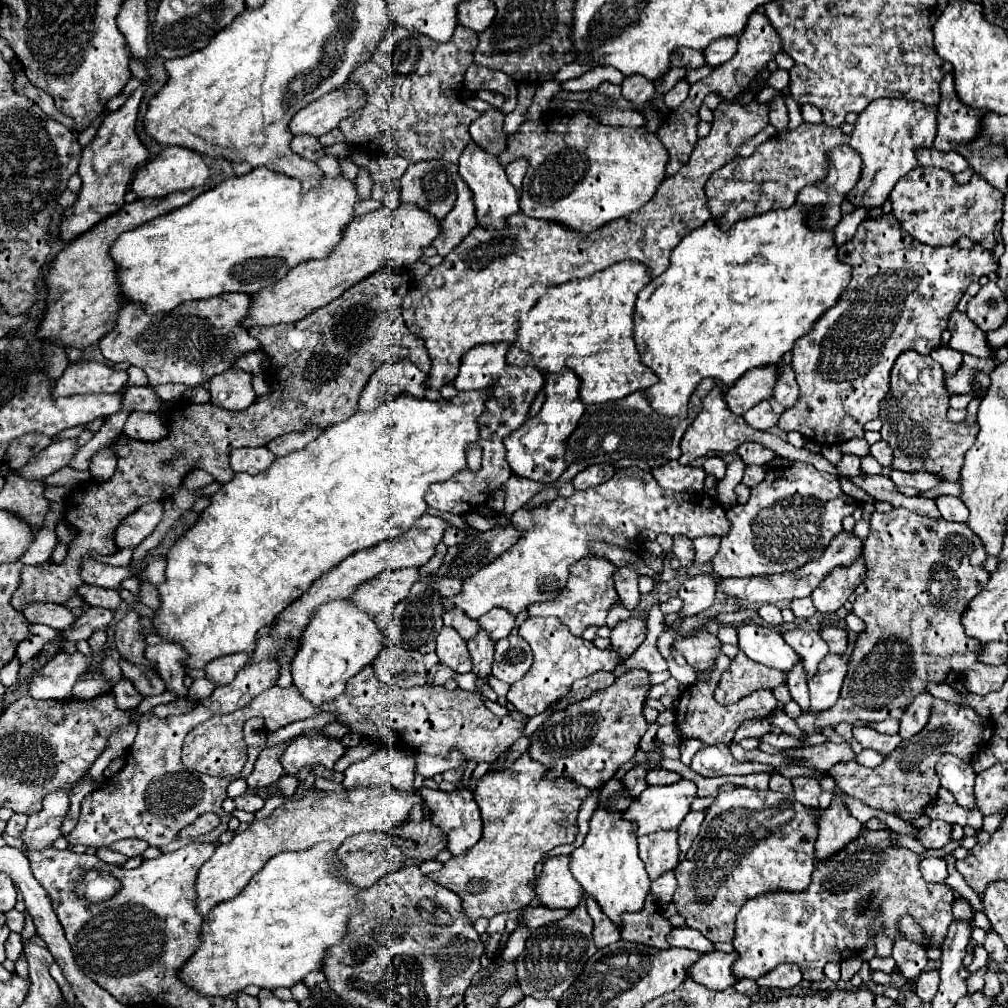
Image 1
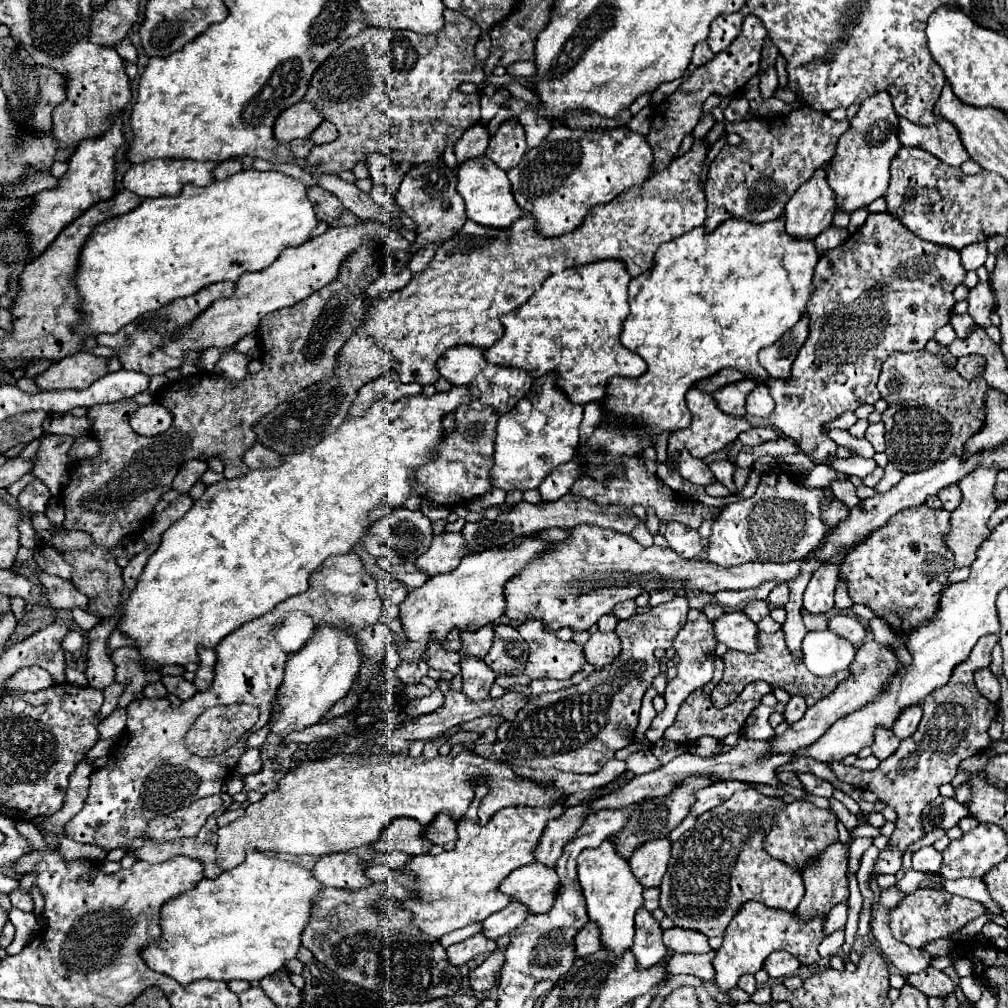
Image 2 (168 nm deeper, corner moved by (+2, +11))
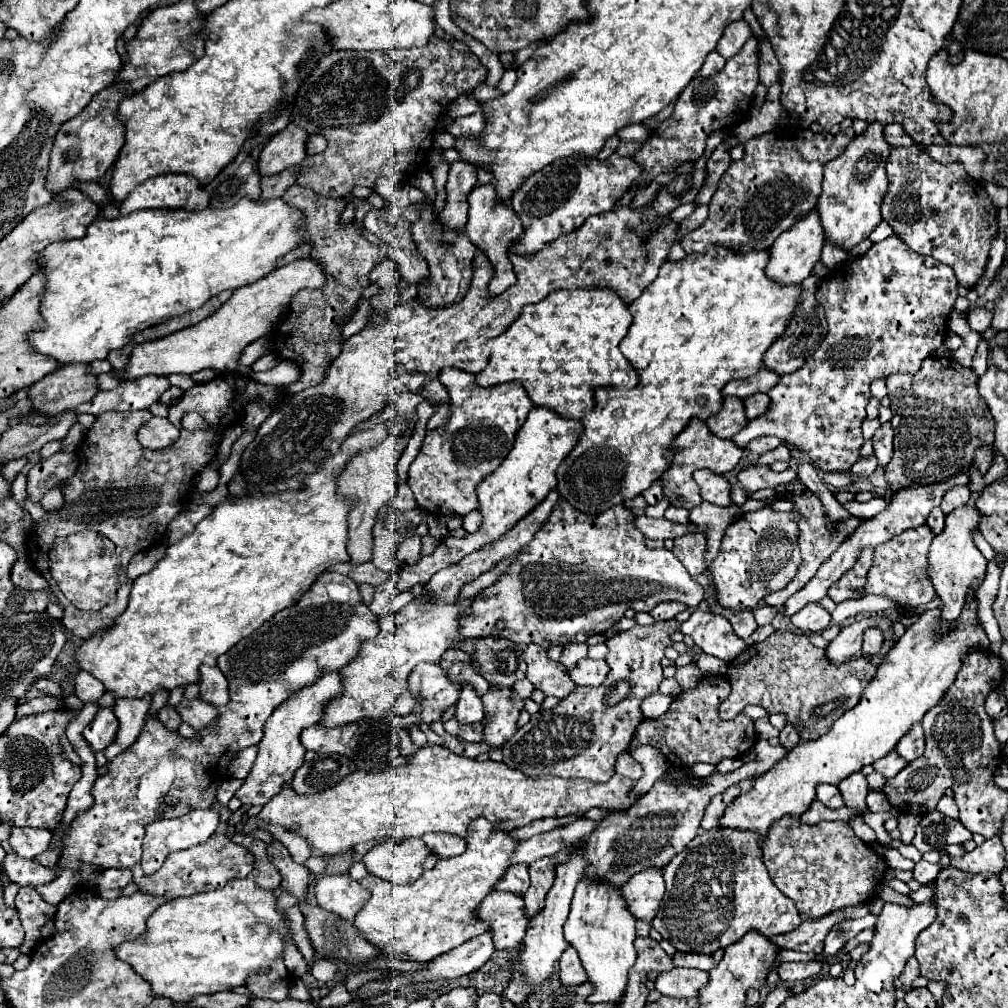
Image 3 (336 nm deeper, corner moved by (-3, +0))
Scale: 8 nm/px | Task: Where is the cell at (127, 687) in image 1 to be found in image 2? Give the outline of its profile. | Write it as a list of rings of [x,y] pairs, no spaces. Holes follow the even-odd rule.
[[[113,682],[111,686],[107,686],[107,688],[103,690],[103,692],[105,692],[105,702],[103,702],[101,712],[99,712],[101,718],[109,716],[109,714],[117,708],[117,704],[119,704],[119,696],[121,696],[123,690],[125,690],[125,684],[117,684],[117,682]]]

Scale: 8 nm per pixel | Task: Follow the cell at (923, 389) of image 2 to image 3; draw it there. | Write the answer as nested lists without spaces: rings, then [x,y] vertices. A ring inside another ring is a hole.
[[[932,355],[922,361],[922,367],[914,375],[890,375],[886,379],[888,397],[892,401],[892,427],[894,427],[894,455],[892,461],[886,465],[886,481],[892,485],[894,491],[912,485],[930,485],[942,481],[962,467],[972,463],[974,451],[982,445],[994,443],[994,419],[986,401],[978,395],[978,375],[962,367],[952,357]]]

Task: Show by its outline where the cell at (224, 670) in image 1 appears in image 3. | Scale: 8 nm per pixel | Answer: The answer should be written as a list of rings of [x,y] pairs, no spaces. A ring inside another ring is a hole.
[[[200,667],[200,693],[198,697],[216,707],[228,703],[228,681],[218,667]]]

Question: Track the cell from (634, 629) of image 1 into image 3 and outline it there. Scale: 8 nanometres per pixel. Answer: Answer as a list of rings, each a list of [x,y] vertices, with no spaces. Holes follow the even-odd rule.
[[[582,659],[578,661],[578,665],[570,671],[570,679],[580,685],[580,687],[598,687],[604,683],[606,675],[608,675],[610,667],[608,663],[602,661],[594,661],[594,659]]]

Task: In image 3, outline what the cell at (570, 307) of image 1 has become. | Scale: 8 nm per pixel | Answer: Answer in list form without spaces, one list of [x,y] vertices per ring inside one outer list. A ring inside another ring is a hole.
[[[560,289],[548,293],[542,301],[526,305],[520,317],[498,337],[490,339],[490,359],[486,369],[476,375],[480,387],[498,385],[506,381],[520,381],[536,407],[546,407],[564,419],[578,419],[594,407],[594,387],[614,385],[632,389],[638,385],[636,369],[620,353],[618,345],[626,337],[632,315],[628,305],[610,289]]]

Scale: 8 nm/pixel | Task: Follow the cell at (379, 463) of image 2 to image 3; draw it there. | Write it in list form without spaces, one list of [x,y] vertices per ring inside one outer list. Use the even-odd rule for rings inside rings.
[[[390,419],[374,429],[350,435],[336,455],[328,457],[316,473],[306,475],[304,491],[250,495],[218,503],[190,535],[168,547],[168,555],[158,561],[150,573],[140,575],[134,581],[126,611],[110,629],[100,631],[98,635],[92,635],[80,643],[74,655],[74,665],[102,681],[104,691],[112,693],[116,699],[142,699],[160,689],[172,691],[174,687],[198,683],[200,665],[216,665],[216,659],[240,639],[256,631],[278,611],[294,605],[322,571],[350,559],[346,553],[346,517],[352,507],[346,497],[336,493],[336,477],[354,453],[378,445],[390,431],[404,433],[406,429],[406,421]]]

